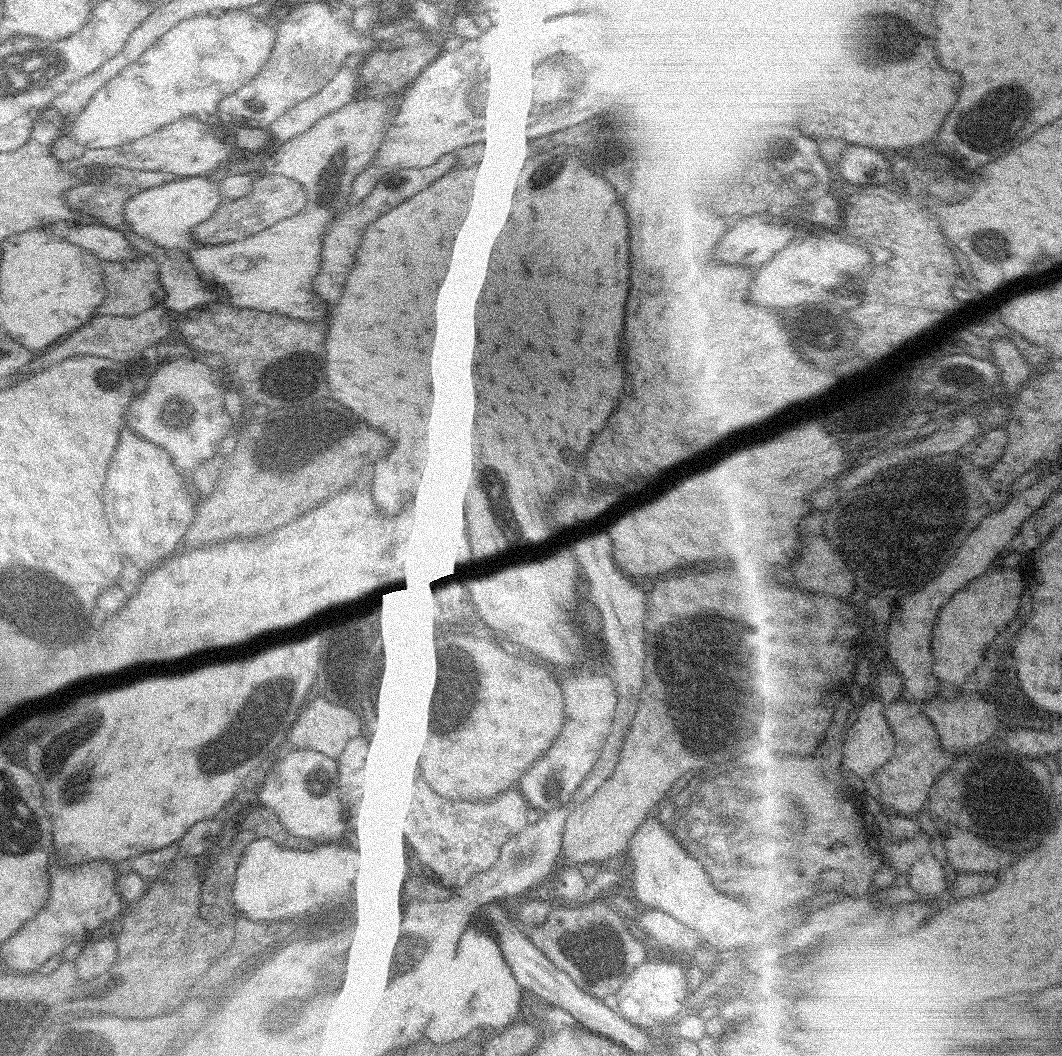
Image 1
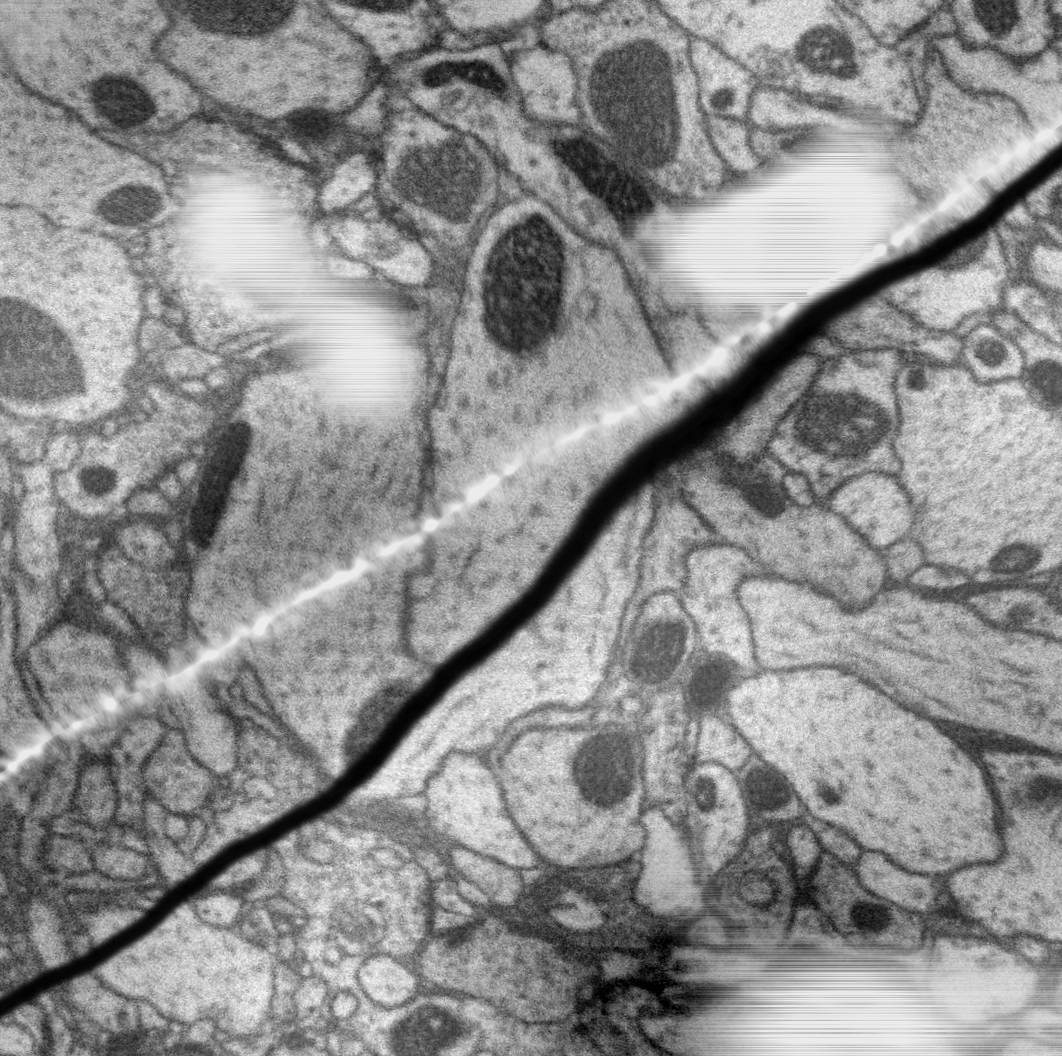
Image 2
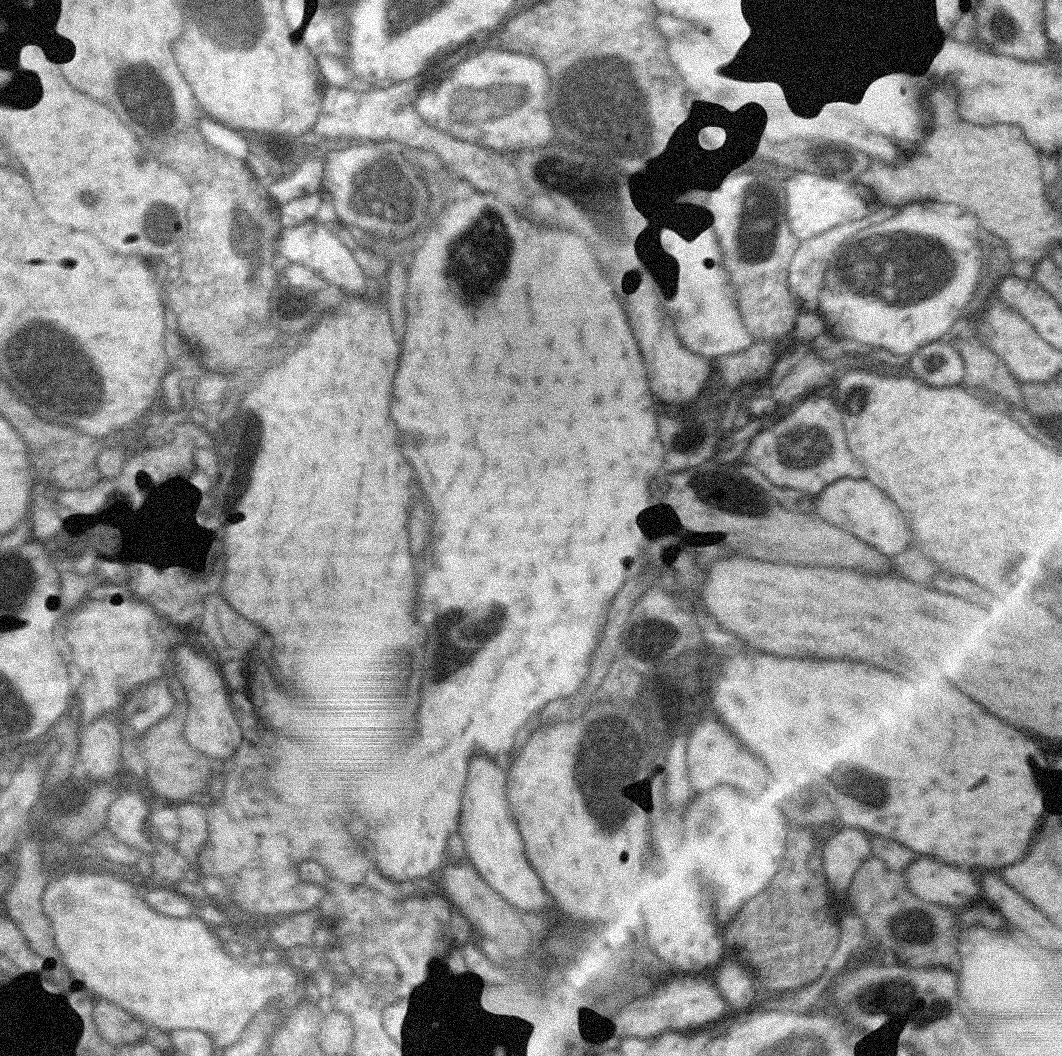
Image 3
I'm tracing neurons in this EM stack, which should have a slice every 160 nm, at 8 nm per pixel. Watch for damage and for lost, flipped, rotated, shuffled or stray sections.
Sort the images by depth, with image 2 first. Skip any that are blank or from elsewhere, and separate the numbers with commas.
2, 3, 1

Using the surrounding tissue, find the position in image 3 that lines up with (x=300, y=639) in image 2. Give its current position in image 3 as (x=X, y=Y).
(x=296, y=623)

